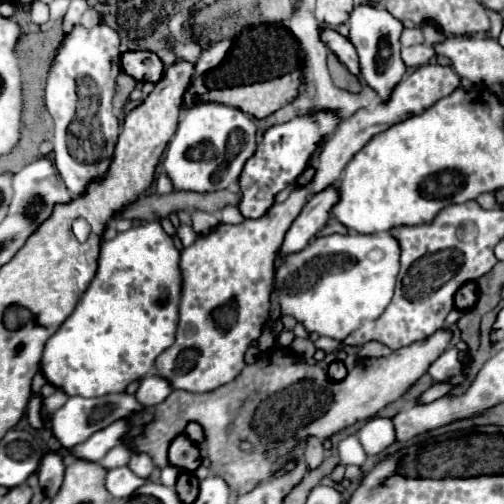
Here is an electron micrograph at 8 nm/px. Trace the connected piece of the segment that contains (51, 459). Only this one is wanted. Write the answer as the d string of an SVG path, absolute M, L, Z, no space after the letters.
M47 452L39 466L39 488L45 492L47 498L57 496L63 482L63 472L65 472L63 458L55 452Z

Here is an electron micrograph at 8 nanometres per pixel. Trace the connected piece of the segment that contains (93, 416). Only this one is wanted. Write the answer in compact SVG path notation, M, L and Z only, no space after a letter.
M119 392L119 394L107 394L101 398L83 398L83 396L73 396L69 398L57 412L53 412L51 416L51 432L53 436L61 442L61 446L65 450L75 448L77 444L83 444L91 434L95 434L97 430L109 426L111 422L119 420L119 418L127 418L133 416L137 412L141 412L143 406L135 400L135 396Z

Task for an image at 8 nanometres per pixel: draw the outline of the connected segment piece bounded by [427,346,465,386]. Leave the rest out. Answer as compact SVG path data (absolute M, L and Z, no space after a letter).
M455 346L447 348L431 366L429 366L429 374L433 376L435 382L443 382L443 380L449 380L451 384L461 384L465 380L463 376L463 364L459 362L457 358L459 350Z

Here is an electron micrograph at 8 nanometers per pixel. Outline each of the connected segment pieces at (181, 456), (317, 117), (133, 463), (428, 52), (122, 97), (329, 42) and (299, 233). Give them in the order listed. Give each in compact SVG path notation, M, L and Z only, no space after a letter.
M177 436L169 446L169 464L175 464L175 468L195 472L201 464L199 450L193 442L189 442L185 436Z
M319 110L311 116L297 116L285 124L277 124L265 132L263 142L257 146L257 152L247 160L239 184L243 200L239 204L239 210L245 218L259 218L263 216L269 206L273 204L273 198L287 186L291 186L297 176L305 170L305 166L311 160L313 150L319 146L319 142L325 140L329 132L335 130L339 124L339 118L333 112Z
M135 452L131 454L131 460L127 464L139 478L149 478L149 474L153 472L153 464L151 464L151 456L147 456L145 452Z
M419 44L419 46L403 48L401 56L403 56L403 62L409 68L419 68L419 66L429 64L435 58L435 50L431 46L427 46L427 44Z
M121 72L117 76L117 88L115 88L115 100L113 100L115 110L123 110L125 102L129 100L129 94L135 90L135 86L137 86L137 82L131 76L127 76L125 72Z
M321 28L319 32L319 38L321 42L339 58L339 62L351 72L351 74L359 74L359 59L357 52L355 52L355 46L345 38L341 36L339 32L335 32L333 28Z
M337 186L325 188L323 192L315 192L315 196L309 198L309 202L301 210L301 214L295 218L295 222L287 230L281 252L291 254L291 252L303 250L309 244L309 240L317 234L317 230L329 220L335 200L339 200Z

